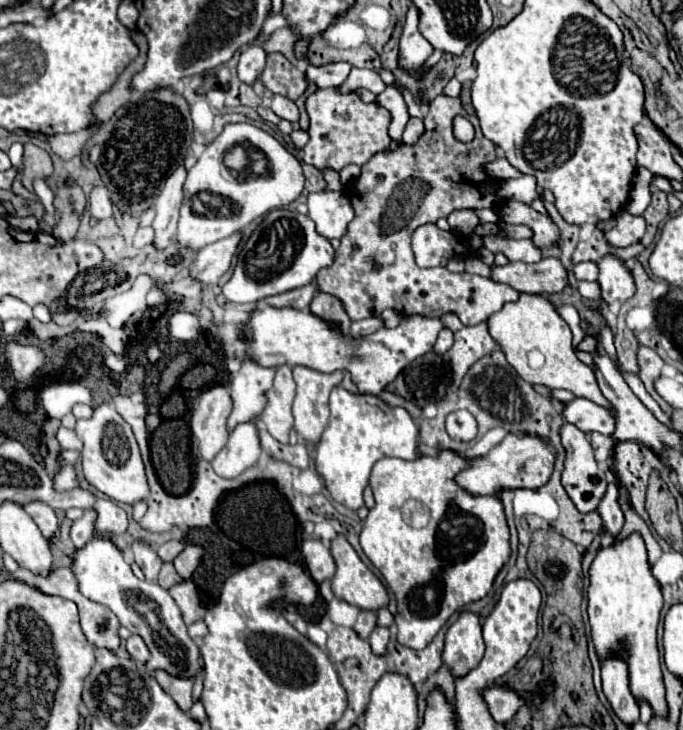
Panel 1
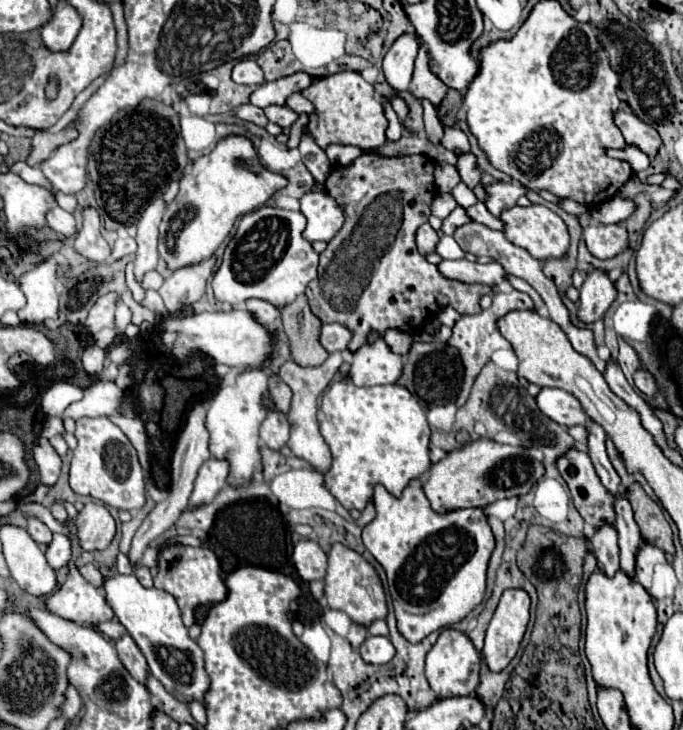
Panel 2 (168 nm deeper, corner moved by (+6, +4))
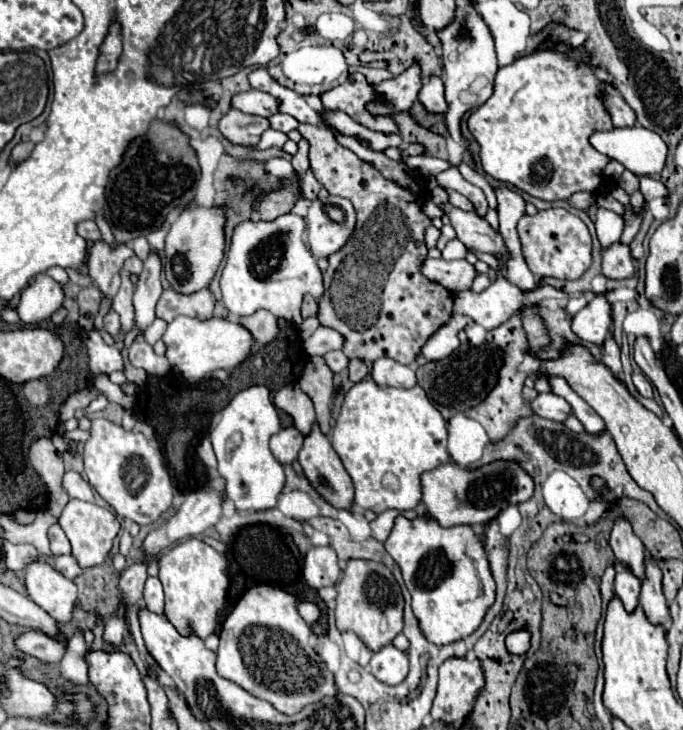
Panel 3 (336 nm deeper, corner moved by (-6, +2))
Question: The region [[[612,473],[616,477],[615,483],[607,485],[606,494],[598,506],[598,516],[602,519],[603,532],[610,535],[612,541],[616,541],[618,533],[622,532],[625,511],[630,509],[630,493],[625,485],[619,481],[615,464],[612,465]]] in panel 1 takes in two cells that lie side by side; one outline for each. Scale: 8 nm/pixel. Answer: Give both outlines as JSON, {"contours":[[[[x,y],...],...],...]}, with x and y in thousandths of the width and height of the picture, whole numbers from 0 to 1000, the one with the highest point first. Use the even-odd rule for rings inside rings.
{"contours":[[[[899,634],[896,637],[896,648],[899,649],[899,653],[902,653],[900,663],[903,663],[905,666],[905,689],[909,690],[909,697],[912,703],[915,703],[915,700],[922,697],[924,695],[922,675],[919,670],[917,670],[915,664],[909,659],[906,659]]],[[[900,662],[889,664],[887,677],[876,693],[876,707],[881,711],[883,729],[902,741],[905,730],[911,729],[914,707],[909,690],[905,689],[905,666]]]]}

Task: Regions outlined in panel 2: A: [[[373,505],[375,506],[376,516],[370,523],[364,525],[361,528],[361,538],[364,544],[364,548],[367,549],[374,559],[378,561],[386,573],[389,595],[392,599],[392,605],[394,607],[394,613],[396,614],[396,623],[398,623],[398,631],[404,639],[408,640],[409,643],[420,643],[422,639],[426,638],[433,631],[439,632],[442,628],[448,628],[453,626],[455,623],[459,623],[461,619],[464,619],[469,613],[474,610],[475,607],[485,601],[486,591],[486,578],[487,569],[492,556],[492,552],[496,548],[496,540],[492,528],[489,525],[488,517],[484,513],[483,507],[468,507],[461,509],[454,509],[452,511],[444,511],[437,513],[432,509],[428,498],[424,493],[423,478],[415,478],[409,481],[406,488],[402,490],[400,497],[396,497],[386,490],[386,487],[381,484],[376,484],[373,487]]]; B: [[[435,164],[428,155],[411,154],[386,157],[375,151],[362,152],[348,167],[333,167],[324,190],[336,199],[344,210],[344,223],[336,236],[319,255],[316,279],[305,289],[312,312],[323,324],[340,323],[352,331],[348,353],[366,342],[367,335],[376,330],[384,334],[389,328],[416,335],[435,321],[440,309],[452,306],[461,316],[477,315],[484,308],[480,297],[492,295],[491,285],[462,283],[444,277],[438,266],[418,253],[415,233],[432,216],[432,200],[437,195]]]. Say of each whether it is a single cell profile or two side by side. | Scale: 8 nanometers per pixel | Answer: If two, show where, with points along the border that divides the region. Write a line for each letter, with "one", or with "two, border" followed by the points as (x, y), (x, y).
A: one
B: one

